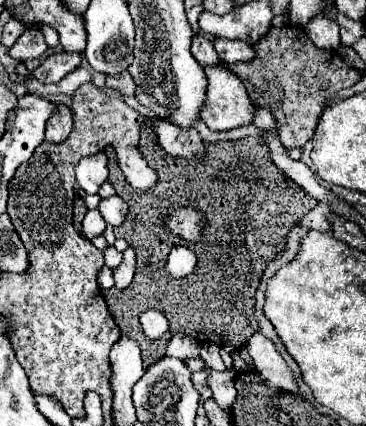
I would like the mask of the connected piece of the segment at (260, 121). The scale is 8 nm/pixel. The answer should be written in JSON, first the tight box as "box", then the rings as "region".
{"box":[252,107,276,129],"region":[[[256,107],[254,111],[254,119],[252,119],[252,125],[256,125],[258,129],[276,129],[276,123],[274,123],[274,117],[262,109],[262,107]]]}

